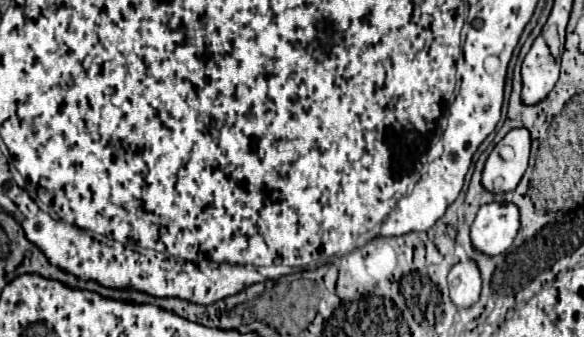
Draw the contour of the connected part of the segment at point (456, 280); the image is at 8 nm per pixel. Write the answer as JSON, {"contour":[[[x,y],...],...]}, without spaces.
{"contour":[[[467,258],[453,264],[449,272],[449,294],[457,308],[467,308],[479,300],[481,294],[481,274],[475,260]]]}

